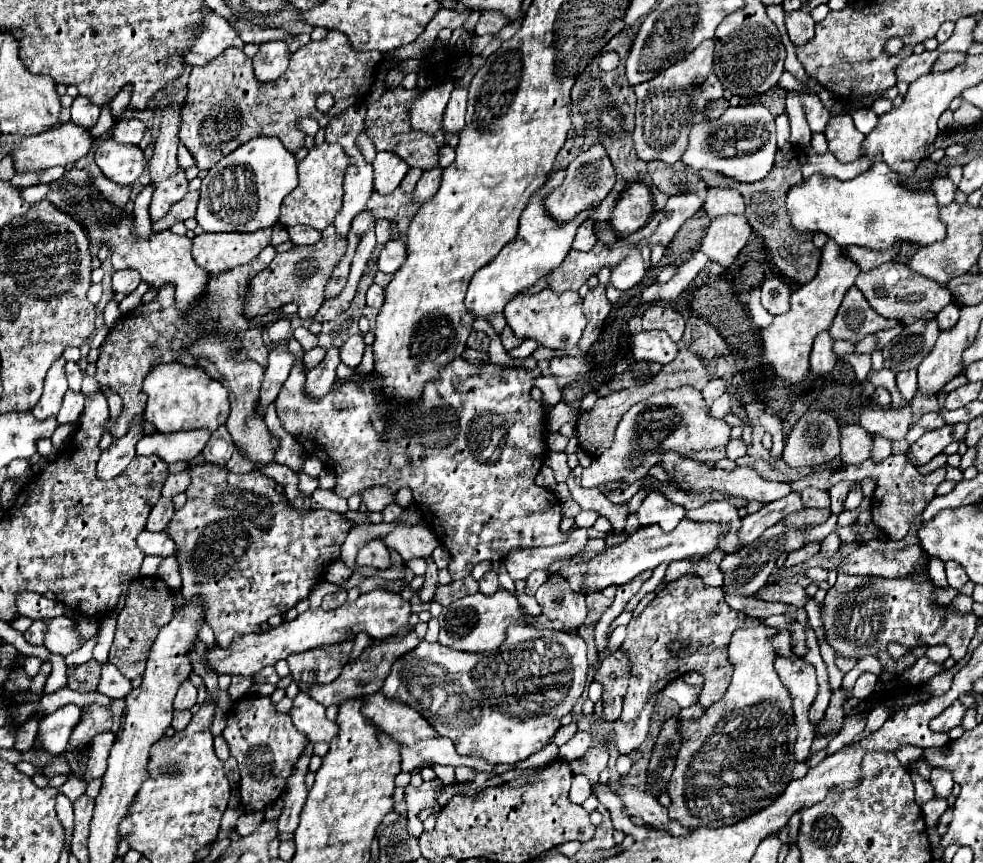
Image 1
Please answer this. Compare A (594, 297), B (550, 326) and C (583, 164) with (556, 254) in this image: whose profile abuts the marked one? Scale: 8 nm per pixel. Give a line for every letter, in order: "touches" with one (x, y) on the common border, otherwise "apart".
A: apart
B: touches (510, 300)
C: touches (567, 220)

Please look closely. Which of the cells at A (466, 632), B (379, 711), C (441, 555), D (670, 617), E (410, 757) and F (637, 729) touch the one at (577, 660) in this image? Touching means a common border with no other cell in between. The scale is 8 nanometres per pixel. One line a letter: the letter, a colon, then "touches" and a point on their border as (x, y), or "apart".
A: touches (484, 651)
B: touches (414, 710)
C: apart
D: apart
E: touches (472, 755)
F: apart

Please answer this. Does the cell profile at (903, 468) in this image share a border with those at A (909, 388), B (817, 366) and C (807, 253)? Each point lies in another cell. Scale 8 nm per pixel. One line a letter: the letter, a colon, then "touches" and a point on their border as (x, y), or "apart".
A: apart
B: apart
C: apart

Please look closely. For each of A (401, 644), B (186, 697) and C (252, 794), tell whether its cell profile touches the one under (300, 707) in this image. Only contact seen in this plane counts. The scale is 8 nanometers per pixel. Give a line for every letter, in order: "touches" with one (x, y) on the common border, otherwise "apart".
A: touches (315, 700)
B: apart
C: touches (297, 728)

